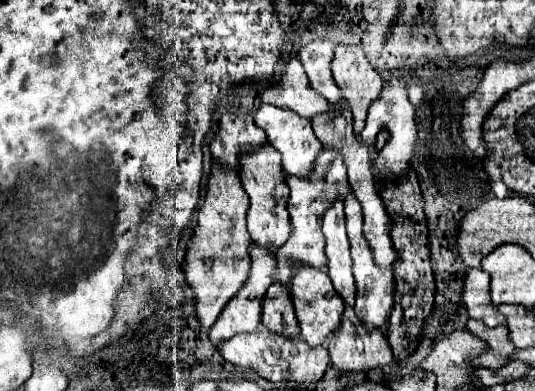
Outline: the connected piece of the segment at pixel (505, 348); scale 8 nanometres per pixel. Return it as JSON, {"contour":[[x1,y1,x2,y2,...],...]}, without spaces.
{"contour":[[469,319,467,329,481,337,485,343,489,343,489,351,483,353,481,357,477,357,477,365,479,367,489,367,489,369,501,369,503,365,511,363,511,355,515,353,515,345,509,339,509,327,507,325,499,325,499,327,487,327,483,321,477,319]]}

